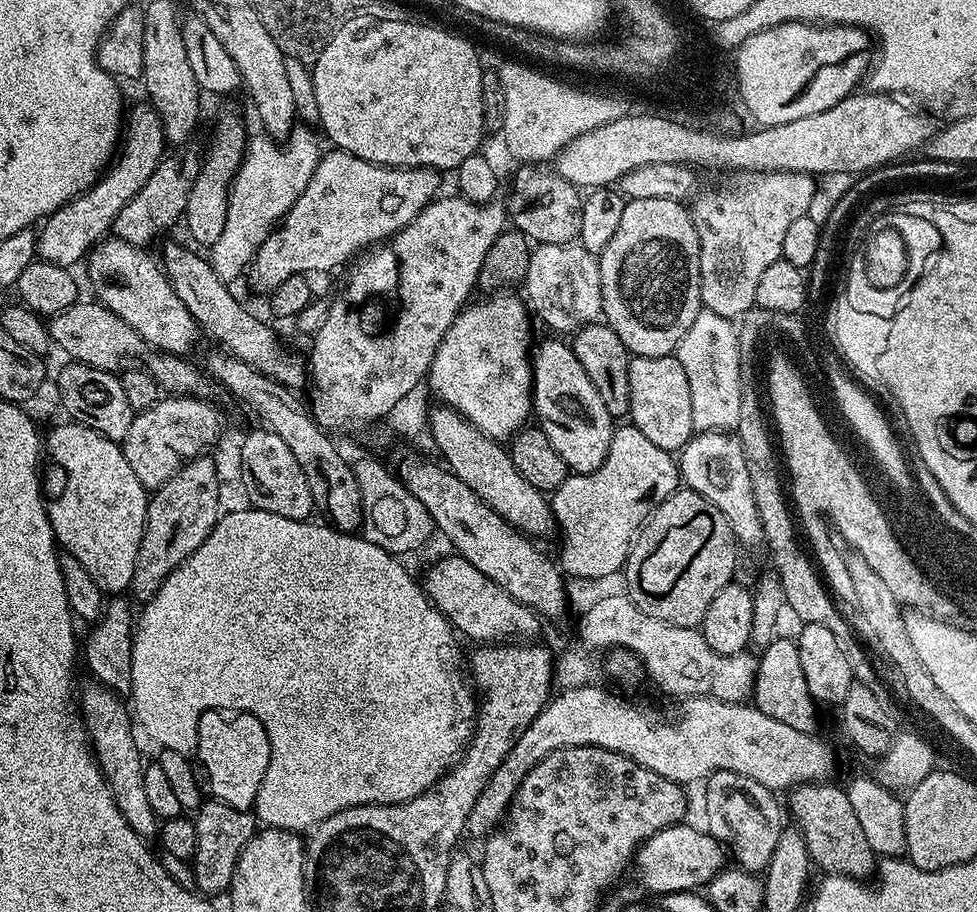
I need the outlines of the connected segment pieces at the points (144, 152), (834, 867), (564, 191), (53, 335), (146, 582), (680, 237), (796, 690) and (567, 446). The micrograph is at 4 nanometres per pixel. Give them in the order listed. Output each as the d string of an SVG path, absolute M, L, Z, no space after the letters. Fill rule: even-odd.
M150 106L136 108L127 113L126 135L122 140L122 151L114 163L91 188L73 196L67 204L43 221L36 238L36 254L47 264L71 269L85 259L88 253L112 232L112 224L118 218L122 206L146 186L146 178L154 174L165 155L166 141L158 114ZM124 152L124 153L123 153ZM164 152L164 153L163 153Z
M833 782L798 784L787 793L786 808L796 821L794 827L806 842L813 865L821 873L850 876L853 880L867 881L877 871L878 857L866 842L866 833L850 807L850 798L843 787Z
M520 166L517 167L516 177L512 180L512 193L509 194L508 200L506 199L506 212L510 217L510 224L515 231L520 232L524 236L527 236L529 241L535 242L536 244L575 244L579 241L580 231L582 230L582 206L584 205L582 199L581 189L575 188L570 182L566 182L566 178L557 176L555 171L548 170L543 172L545 169L540 166Z
M83 300L72 304L47 321L49 341L55 347L57 344L68 355L69 361L94 366L98 370L116 372L136 362L131 360L149 355L148 343L134 330L130 330L130 326L126 326L126 322L118 318L118 314L114 314L104 304L99 302L91 304L90 301Z
M205 454L185 462L162 487L151 493L142 546L134 562L134 578L130 589L133 601L152 600L168 575L182 562L186 562L186 558L190 558L190 554L194 554L194 550L198 550L202 542L206 542L216 521L220 519L220 476L210 457L211 455Z
M638 198L637 200L628 200L622 210L622 219L618 222L618 230L614 230L614 238L606 244L604 249L598 253L600 261L600 277L602 278L602 313L603 319L609 328L622 338L622 342L629 350L632 356L670 356L675 353L678 342L686 330L690 330L694 318L698 318L701 310L700 303L700 247L698 246L698 230L694 230L692 213L679 200L670 198Z
M777 635L759 653L756 665L756 686L754 704L770 718L778 718L778 722L786 722L786 726L794 726L799 732L815 733L816 708L818 702L810 694L806 686L806 674L802 674L802 658L798 658L798 646L790 635Z
M552 338L556 340L544 340L535 345L534 355L531 357L532 361L532 406L535 415L538 417L540 415L540 420L538 420L538 427L544 431L546 438L550 438L550 443L554 445L554 450L558 450L558 454L562 454L562 462L566 462L566 466L576 474L582 472L593 472L598 470L598 466L602 466L602 462L606 458L606 454L610 450L610 442L612 441L612 434L614 431L614 418L606 410L606 402L602 402L602 394L598 394L594 390L594 382L590 382L590 377L586 375L586 370L582 370L582 365L578 363L578 358L574 358L574 350L572 349L571 343L562 341L560 338Z

